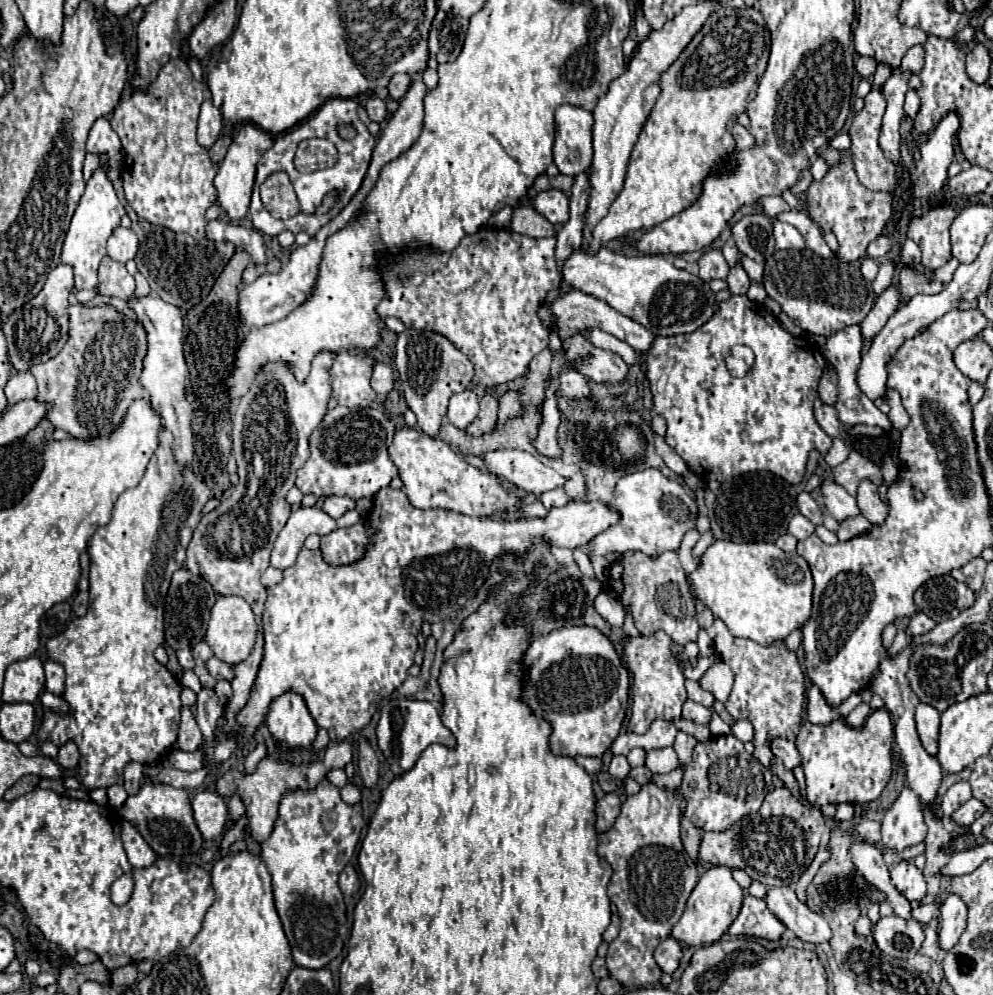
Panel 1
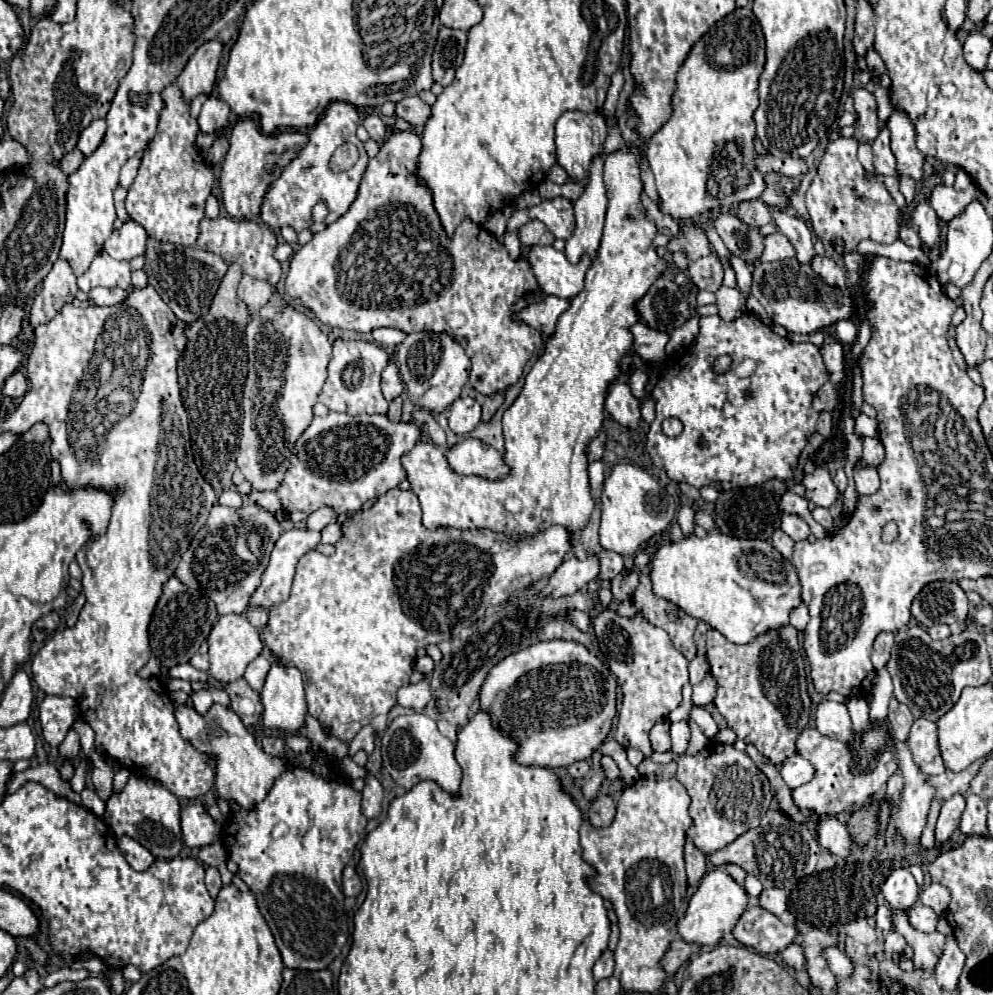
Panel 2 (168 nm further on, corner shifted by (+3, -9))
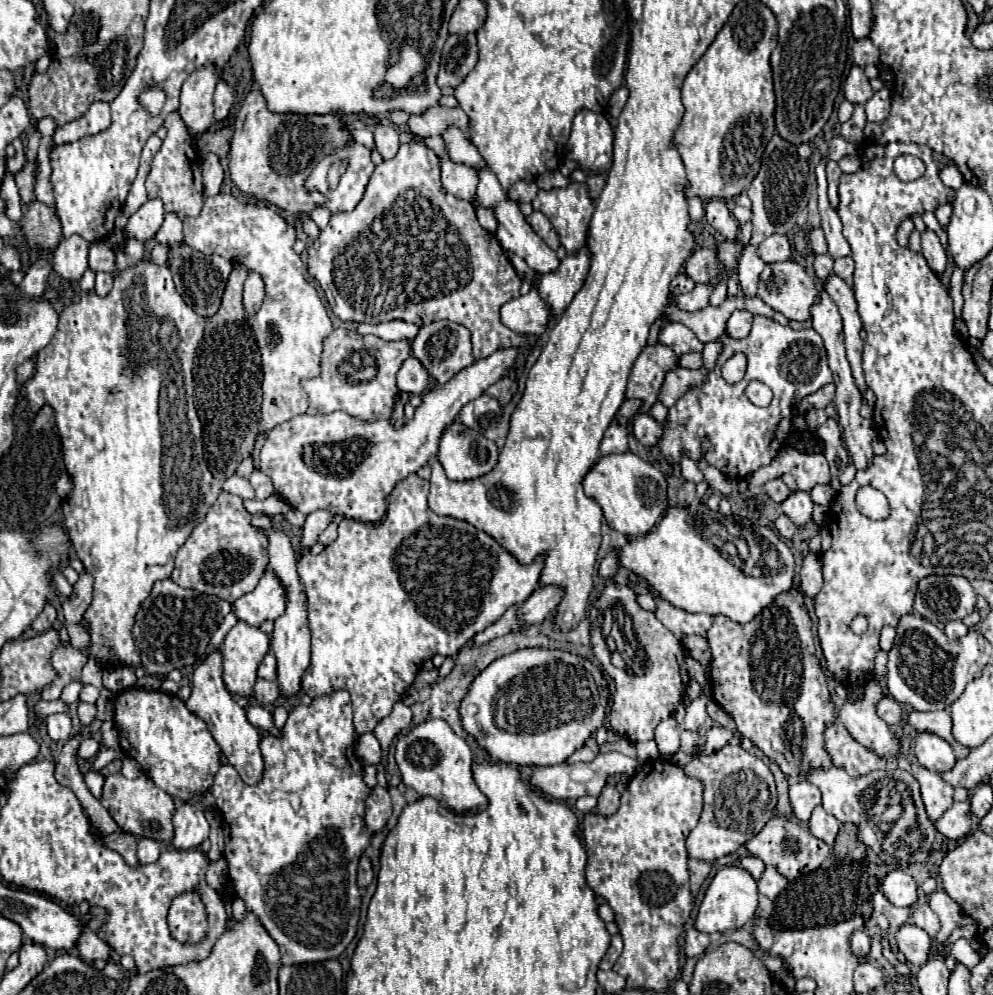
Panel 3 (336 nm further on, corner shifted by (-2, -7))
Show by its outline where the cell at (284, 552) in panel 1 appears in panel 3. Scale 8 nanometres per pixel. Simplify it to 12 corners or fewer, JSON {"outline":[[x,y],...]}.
{"outline":[[268,570],[234,614],[250,626],[284,614],[284,586]]}

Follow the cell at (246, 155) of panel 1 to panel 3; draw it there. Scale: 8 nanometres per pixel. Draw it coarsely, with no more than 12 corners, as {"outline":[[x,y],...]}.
{"outline":[[260,90],[236,114],[232,182],[310,214],[304,182],[354,142],[336,114],[276,114]]}

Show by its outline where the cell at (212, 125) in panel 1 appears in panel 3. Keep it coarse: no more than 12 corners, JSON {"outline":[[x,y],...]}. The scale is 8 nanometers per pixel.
{"outline":[[222,78],[216,84],[216,120],[224,120],[234,104],[234,90]]}

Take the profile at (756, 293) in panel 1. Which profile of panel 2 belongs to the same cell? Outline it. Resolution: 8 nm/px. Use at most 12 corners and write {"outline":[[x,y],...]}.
{"outline":[[731,256],[729,264],[737,274],[737,288],[751,294],[751,270]]}

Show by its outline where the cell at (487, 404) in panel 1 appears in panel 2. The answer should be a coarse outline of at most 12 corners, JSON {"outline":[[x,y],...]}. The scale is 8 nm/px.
{"outline":[[475,394],[483,408],[483,422],[489,422],[503,404],[501,394]]}

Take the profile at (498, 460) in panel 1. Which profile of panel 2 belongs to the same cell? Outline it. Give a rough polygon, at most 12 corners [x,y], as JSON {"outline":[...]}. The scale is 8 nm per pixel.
{"outline":[[467,438],[447,452],[459,474],[503,480],[503,454]]}

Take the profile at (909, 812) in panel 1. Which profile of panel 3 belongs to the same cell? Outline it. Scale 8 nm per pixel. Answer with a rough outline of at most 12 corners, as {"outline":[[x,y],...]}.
{"outline":[[922,766],[916,772],[932,822],[952,806],[954,788]]}

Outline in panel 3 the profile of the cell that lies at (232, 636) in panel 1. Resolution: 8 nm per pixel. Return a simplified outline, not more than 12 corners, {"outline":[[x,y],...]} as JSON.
{"outline":[[246,622],[226,634],[224,684],[252,696],[270,638]]}

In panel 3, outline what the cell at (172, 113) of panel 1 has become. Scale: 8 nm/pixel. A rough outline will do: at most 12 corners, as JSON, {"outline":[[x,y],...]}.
{"outline":[[178,112],[152,158],[146,190],[166,212],[198,216],[200,156]]}

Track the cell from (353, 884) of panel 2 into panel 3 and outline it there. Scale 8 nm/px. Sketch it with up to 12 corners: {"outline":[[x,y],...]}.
{"outline":[[368,856],[358,870],[358,884],[362,888],[372,882],[372,864]]}

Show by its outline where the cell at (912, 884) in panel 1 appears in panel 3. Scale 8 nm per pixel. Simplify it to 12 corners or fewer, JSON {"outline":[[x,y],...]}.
{"outline":[[892,870],[880,886],[894,906],[912,906],[916,882],[908,872]]}

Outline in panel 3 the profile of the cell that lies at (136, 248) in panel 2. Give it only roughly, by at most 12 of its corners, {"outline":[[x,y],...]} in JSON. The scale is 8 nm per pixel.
{"outline":[[146,200],[124,228],[126,238],[152,238],[164,222],[164,202]]}

